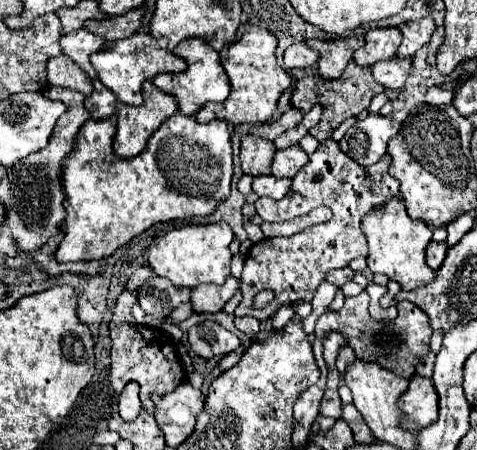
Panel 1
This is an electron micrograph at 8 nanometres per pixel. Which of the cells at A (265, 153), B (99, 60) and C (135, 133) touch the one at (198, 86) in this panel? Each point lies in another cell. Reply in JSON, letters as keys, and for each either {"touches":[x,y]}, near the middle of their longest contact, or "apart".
{"A":"apart","B":{"touches":[170,72]},"C":{"touches":[167,92]}}

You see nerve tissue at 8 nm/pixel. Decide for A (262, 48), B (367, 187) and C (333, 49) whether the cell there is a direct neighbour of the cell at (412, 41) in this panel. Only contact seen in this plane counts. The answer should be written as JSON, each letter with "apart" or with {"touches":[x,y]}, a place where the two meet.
{"A":"apart","B":"apart","C":"apart"}

